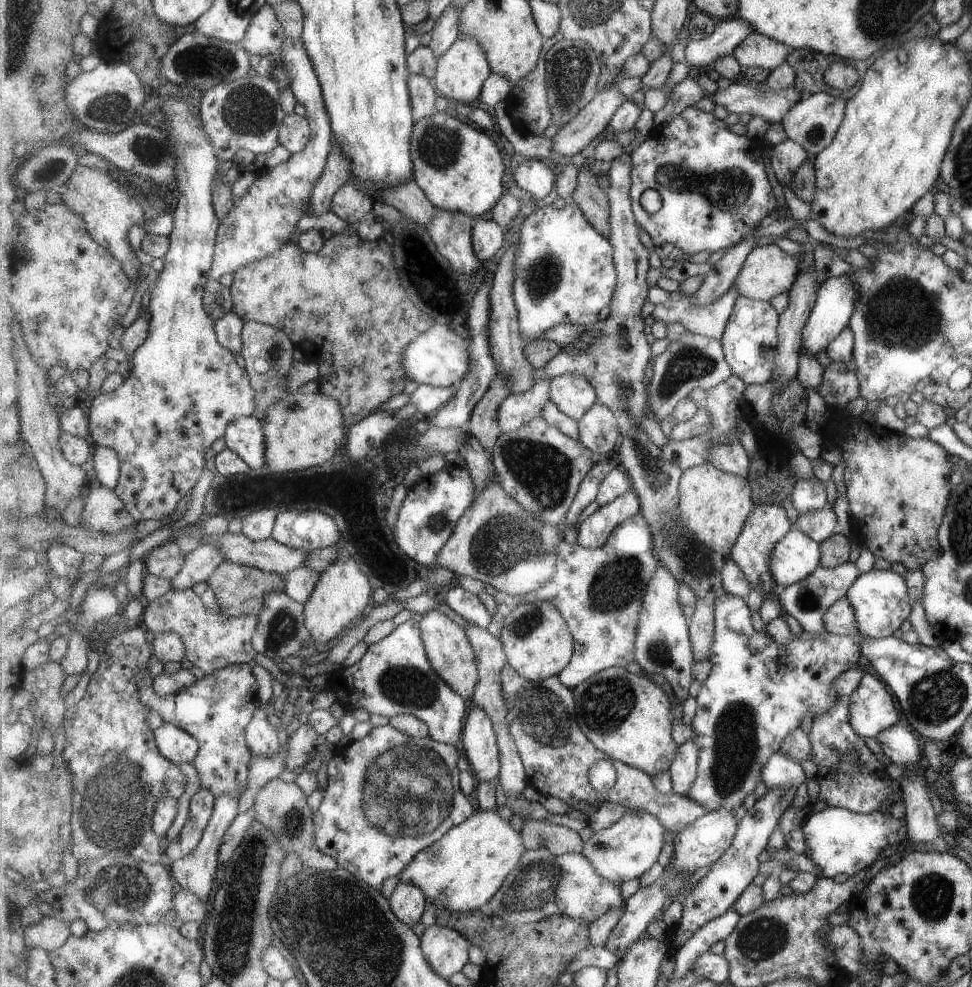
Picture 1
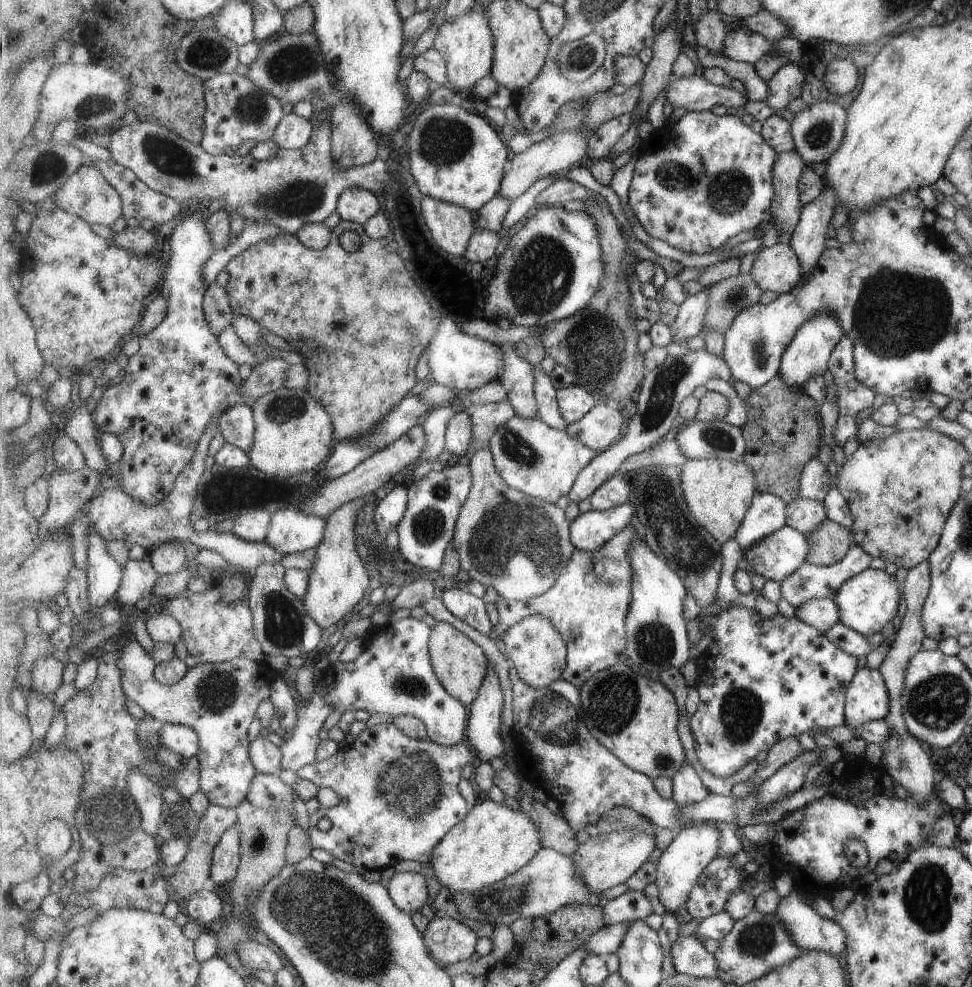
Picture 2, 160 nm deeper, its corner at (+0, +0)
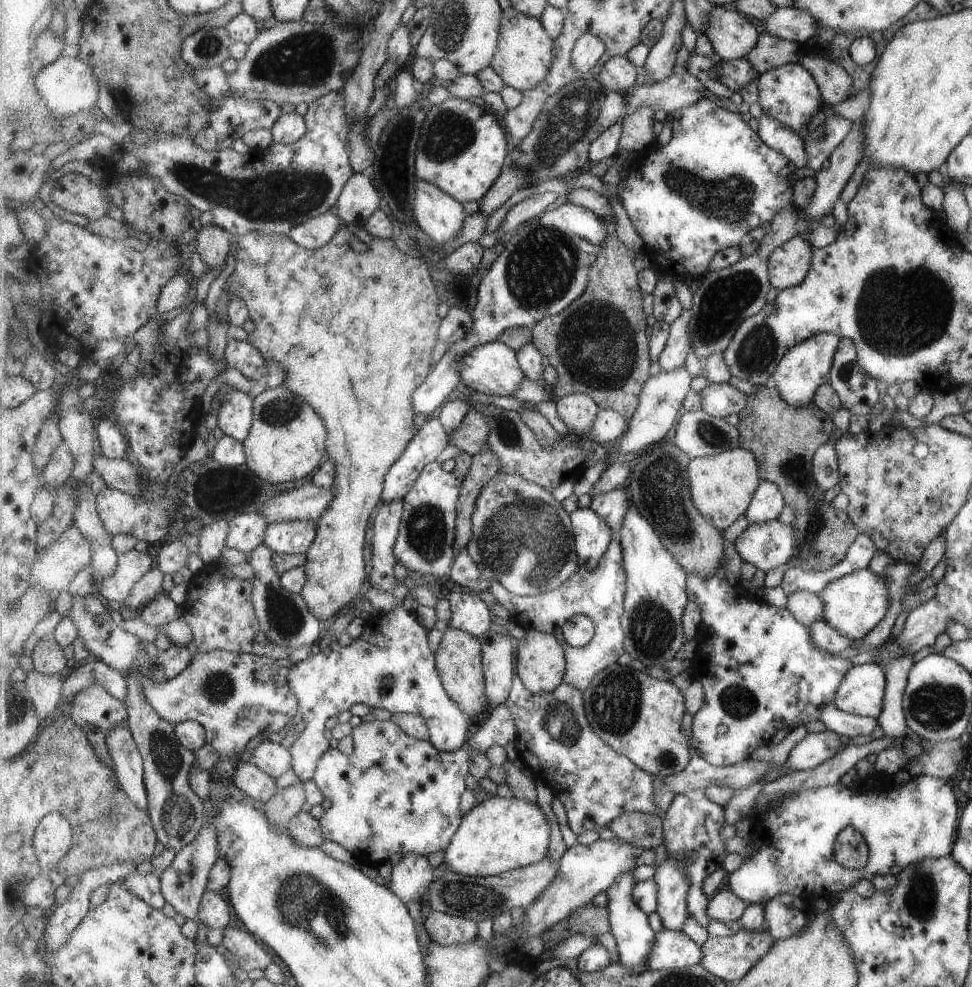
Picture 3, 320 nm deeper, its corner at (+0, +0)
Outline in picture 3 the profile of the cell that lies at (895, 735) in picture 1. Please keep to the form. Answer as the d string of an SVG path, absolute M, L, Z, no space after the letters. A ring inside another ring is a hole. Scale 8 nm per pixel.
M831 703L820 708L818 720L827 730L857 740L869 739L869 734L877 725L874 718L840 711Z

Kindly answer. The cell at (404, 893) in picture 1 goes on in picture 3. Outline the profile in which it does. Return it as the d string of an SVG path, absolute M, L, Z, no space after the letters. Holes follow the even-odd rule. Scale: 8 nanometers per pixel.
M407 853L394 866L390 888L405 903L423 901L424 894L435 880L433 869L429 858L425 855Z

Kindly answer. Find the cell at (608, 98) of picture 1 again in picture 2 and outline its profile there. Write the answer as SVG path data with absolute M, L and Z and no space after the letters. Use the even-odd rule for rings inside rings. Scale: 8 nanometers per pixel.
M586 129L583 131L567 131L558 134L556 137L547 137L522 153L517 153L512 161L510 171L506 172L502 180L498 195L511 199L512 201L525 194L532 184L549 175L562 175L574 166L576 166L583 156L588 154L589 133Z

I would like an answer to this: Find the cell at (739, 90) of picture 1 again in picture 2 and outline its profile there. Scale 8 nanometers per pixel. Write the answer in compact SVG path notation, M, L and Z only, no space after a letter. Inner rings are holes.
M696 75L673 79L665 92L673 108L684 108L687 112L709 111L717 104L739 108L749 99L733 87L716 86Z

